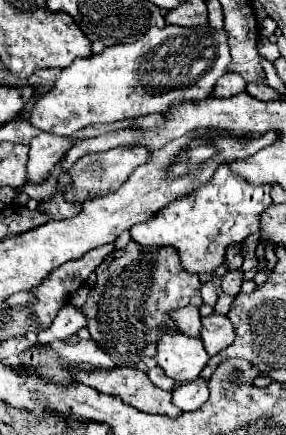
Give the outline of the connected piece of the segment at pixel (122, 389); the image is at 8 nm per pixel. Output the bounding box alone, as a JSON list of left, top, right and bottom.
[67,366,181,416]

